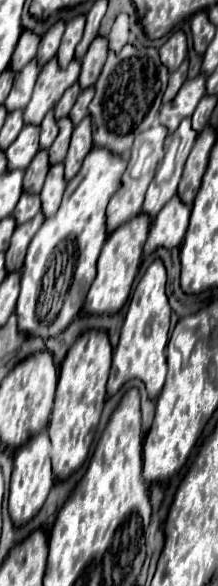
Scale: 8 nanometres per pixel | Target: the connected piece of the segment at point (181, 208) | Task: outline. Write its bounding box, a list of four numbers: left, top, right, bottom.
[145,194,191,254]

